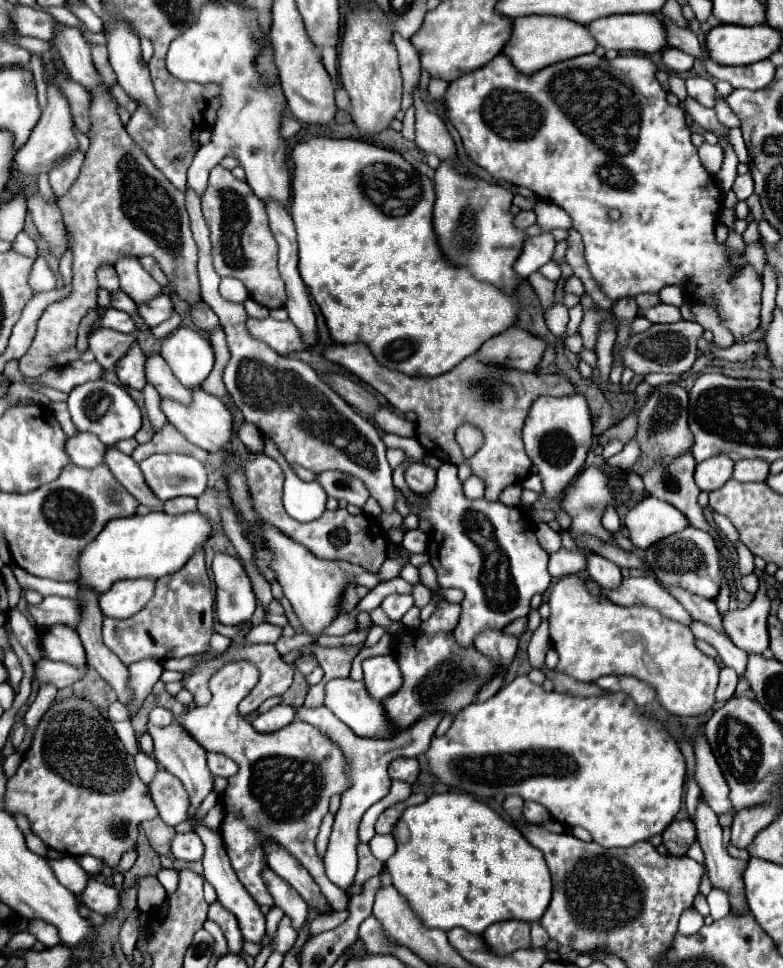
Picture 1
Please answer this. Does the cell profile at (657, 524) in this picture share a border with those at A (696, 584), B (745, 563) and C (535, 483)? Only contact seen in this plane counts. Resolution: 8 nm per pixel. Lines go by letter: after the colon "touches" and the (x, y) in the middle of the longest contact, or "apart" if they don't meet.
A: touches (667, 536)
B: apart
C: apart

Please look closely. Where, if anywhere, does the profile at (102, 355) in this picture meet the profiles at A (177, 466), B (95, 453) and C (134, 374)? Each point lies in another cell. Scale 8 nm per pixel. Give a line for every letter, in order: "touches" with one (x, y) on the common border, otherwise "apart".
A: apart
B: apart
C: touches (123, 354)

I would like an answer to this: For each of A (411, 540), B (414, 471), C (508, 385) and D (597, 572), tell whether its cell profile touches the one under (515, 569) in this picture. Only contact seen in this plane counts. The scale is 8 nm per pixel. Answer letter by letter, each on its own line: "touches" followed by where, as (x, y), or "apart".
A: touches (427, 543)
B: touches (435, 484)
C: touches (489, 499)
D: apart

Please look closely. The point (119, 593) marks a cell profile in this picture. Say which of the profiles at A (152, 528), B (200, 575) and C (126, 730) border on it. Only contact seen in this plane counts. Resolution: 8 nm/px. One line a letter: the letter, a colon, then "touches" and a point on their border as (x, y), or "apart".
A: touches (126, 579)
B: touches (138, 611)
C: apart

